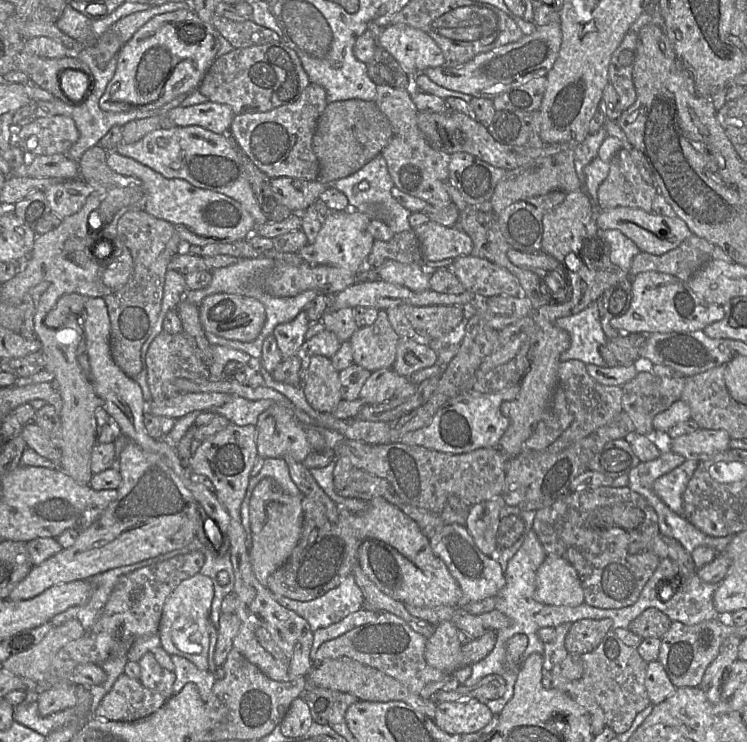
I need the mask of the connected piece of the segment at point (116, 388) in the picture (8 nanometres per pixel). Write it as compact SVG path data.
M71 293L62 296L55 307L45 318L46 326L58 328L64 325L69 316L81 315L81 323L84 330L86 343L86 354L90 364L89 378L92 381L96 394L103 401L103 408L114 418L120 426L121 433L129 437L145 451L159 455L162 460L174 471L182 480L183 484L189 489L195 500L203 507L206 515L213 519L224 538L228 538L228 528L230 525L230 515L217 498L215 492L210 491L203 484L195 483L191 480L191 469L184 467L179 459L176 446L171 445L164 439L154 439L147 433L144 426L144 413L146 412L146 402L143 398L141 386L132 378L128 377L115 363L110 351L110 317L104 297L89 297L78 293Z

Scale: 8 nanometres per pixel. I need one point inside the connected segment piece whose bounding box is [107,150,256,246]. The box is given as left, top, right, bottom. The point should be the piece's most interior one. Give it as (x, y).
(200, 216)

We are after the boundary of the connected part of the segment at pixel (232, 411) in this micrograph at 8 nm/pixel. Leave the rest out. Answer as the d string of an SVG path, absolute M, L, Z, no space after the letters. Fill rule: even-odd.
M231 395L228 402L209 411L226 417L238 426L256 425L259 415L273 404L275 402L271 399L249 400L238 395Z

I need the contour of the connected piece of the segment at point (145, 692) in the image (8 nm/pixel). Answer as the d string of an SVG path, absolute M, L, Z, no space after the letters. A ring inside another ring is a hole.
M122 674L96 710L96 718L135 722L160 709L168 699L146 688L140 679Z

